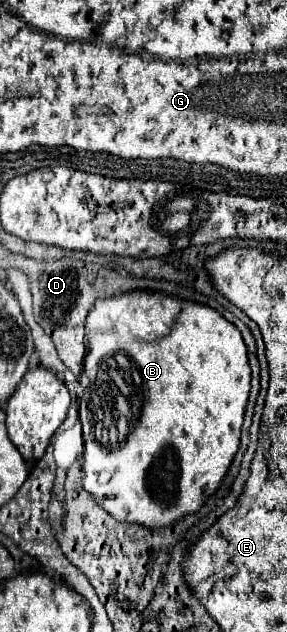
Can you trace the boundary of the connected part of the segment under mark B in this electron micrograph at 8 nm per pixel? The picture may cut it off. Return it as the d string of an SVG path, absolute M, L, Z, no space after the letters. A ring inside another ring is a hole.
M131 291L117 297L97 299L93 311L87 315L85 321L85 337L89 351L85 355L83 373L79 377L79 383L83 387L83 393L79 397L79 419L83 423L83 443L85 443L83 489L91 495L91 499L99 507L103 507L115 521L121 523L139 523L143 527L163 529L177 523L185 515L197 513L205 505L207 497L221 487L241 443L241 425L249 397L251 369L247 359L247 347L241 339L239 329L207 305L181 301L175 297L167 297L163 293Z

